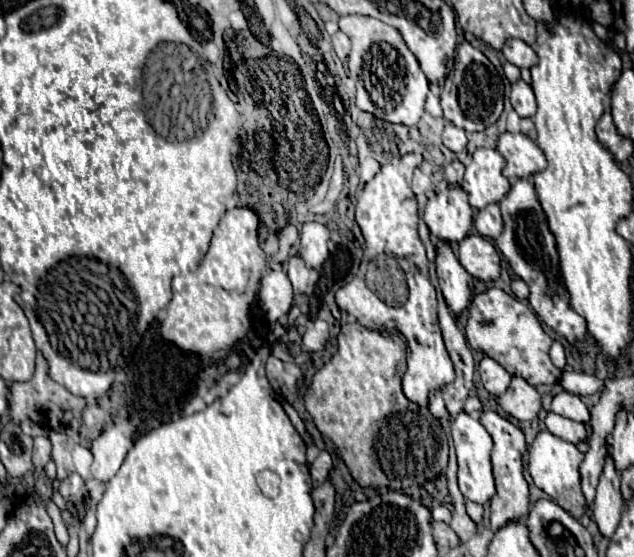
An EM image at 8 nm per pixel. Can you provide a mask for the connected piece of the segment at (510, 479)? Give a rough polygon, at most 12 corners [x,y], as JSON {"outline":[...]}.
{"outline":[[494,410],[480,422],[494,438],[496,494],[490,524],[524,522],[524,480],[522,430]]}

